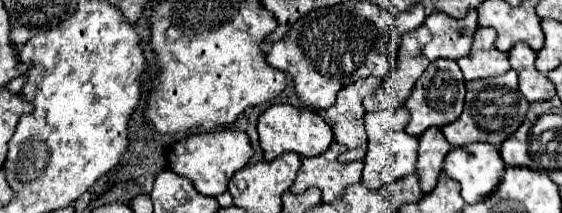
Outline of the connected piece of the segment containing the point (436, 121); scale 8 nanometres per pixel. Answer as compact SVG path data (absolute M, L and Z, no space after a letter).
M440 58L430 62L430 66L424 70L424 74L414 84L414 90L406 102L406 110L410 114L410 124L406 126L406 132L410 136L420 136L426 128L436 126L442 128L448 122L454 122L464 108L464 76L460 74L460 68L456 66L456 60Z

